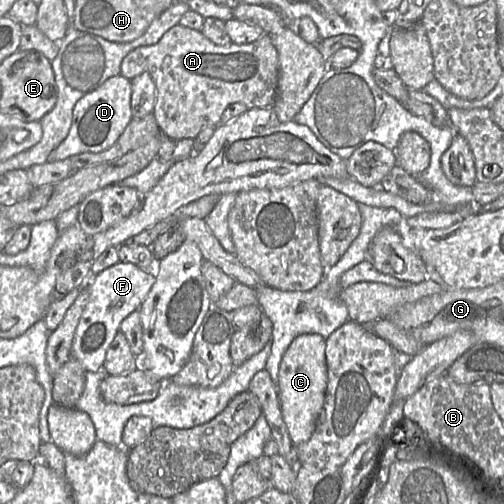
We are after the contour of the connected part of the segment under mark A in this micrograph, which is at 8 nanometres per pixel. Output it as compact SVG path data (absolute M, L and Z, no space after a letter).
M178 24L169 29L158 43L138 47L122 60L121 74L129 80L144 72L151 75L156 85L153 113L161 133L175 141L195 139L205 127L220 125L223 112L231 104L243 103L248 109L272 108L279 77L278 52L268 34L249 44L219 46L207 39L201 31Z

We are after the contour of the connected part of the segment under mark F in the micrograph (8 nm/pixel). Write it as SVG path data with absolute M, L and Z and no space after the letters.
M121 261L98 274L92 275L88 284L89 300L80 317L71 348L71 356L77 359L86 371L102 371L106 352L116 334L120 331L121 322L132 312L139 310L155 280L155 268L152 270L142 270L135 264Z

